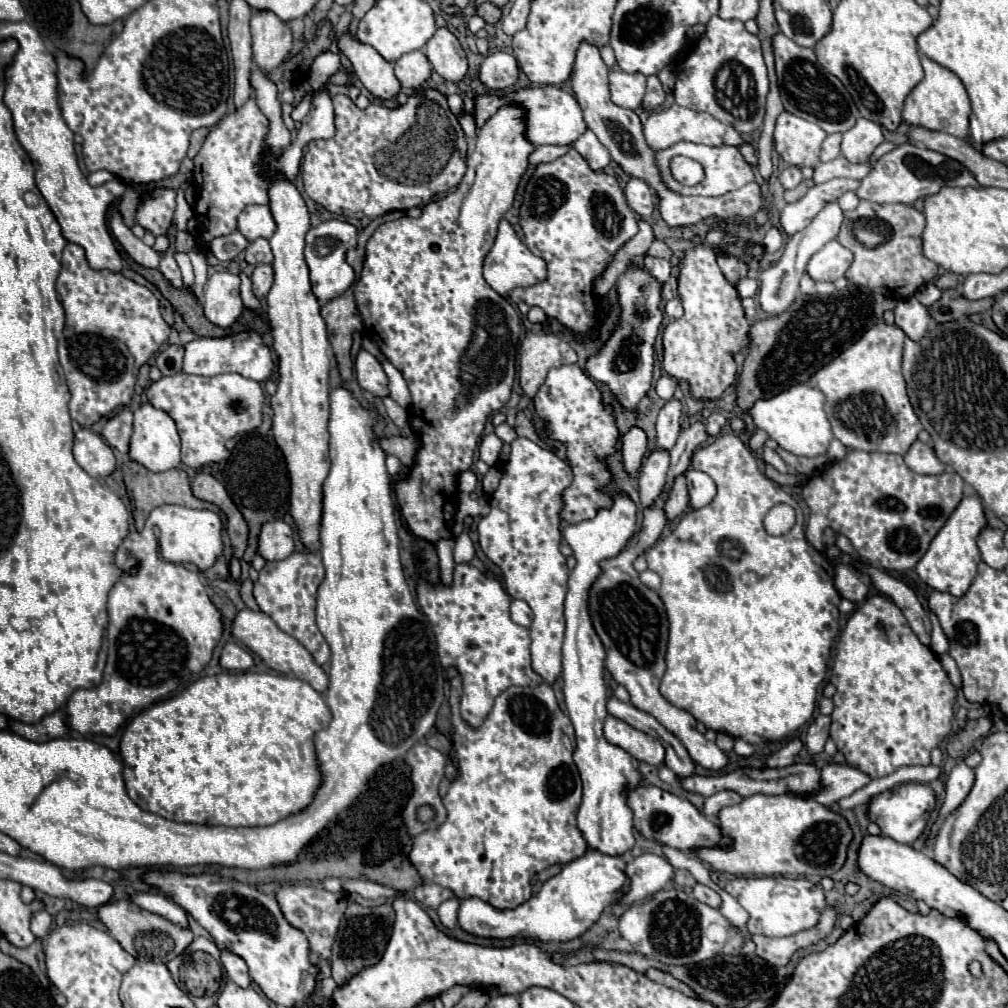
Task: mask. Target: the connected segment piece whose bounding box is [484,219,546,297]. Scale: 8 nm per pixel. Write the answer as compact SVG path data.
M502 219L496 235L496 243L484 259L484 281L502 297L506 297L516 287L532 287L546 279L546 261L534 255L514 233L512 225Z

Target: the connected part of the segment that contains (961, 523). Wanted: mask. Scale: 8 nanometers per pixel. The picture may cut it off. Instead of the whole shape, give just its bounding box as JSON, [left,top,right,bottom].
[916,495,988,597]

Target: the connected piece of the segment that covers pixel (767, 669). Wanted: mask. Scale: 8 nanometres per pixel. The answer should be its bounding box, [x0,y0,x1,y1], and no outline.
[644,433,840,745]

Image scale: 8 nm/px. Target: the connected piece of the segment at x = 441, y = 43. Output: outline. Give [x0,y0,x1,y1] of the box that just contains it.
[424,27,468,83]

